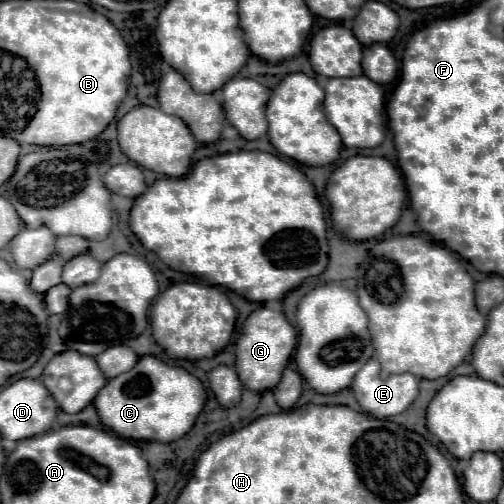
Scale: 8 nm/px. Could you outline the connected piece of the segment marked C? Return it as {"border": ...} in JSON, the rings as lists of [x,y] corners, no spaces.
{"border":[[[141,356],[127,374],[107,380],[93,404],[101,422],[123,438],[175,442],[193,428],[205,400],[207,392],[197,376],[181,366],[169,366],[155,356]]]}

